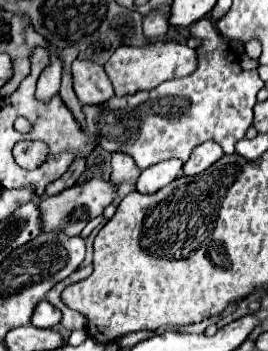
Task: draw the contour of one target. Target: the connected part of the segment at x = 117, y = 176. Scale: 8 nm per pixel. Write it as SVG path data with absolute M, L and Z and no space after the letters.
M116 152L112 154L112 174L110 174L110 182L114 186L122 186L122 184L136 184L136 178L140 176L138 166L134 164L134 160L128 154Z

